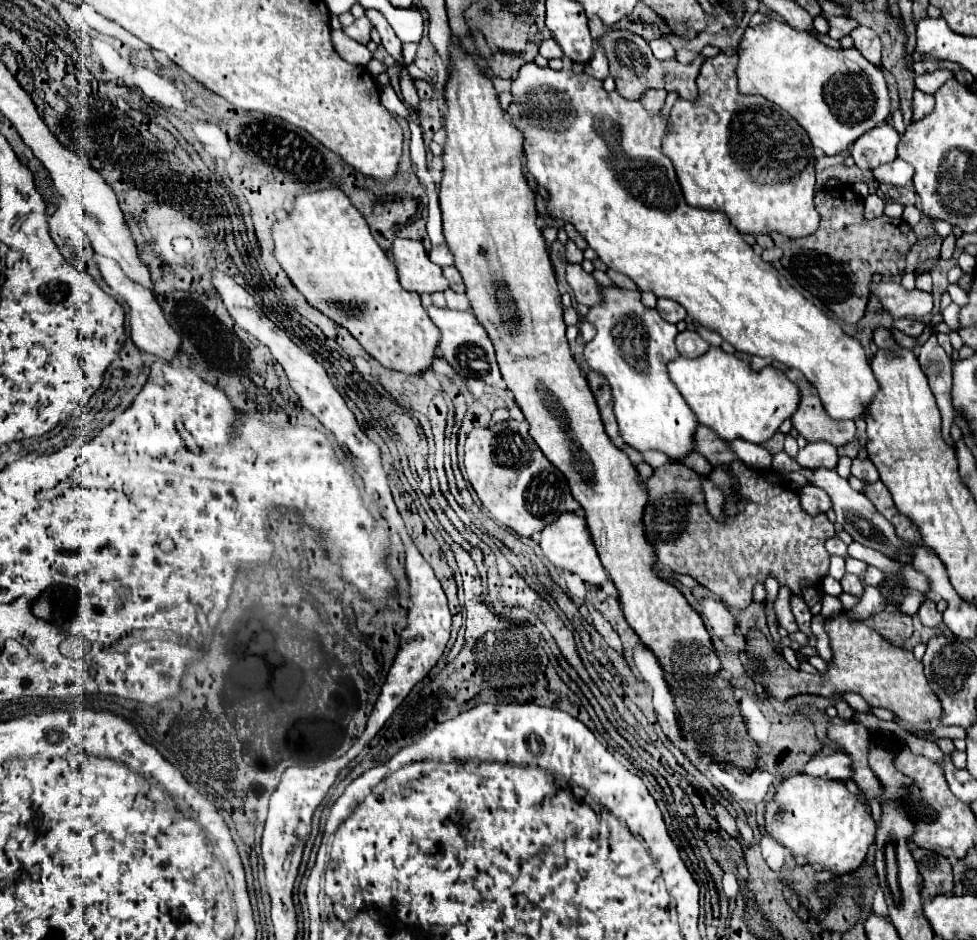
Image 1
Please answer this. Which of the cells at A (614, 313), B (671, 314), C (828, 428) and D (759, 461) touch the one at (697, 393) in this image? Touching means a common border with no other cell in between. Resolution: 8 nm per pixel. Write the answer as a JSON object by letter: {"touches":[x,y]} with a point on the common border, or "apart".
{"A":{"touches":[679,391]},"B":"apart","C":{"touches":[796,389]},"D":{"touches":[745,440]}}

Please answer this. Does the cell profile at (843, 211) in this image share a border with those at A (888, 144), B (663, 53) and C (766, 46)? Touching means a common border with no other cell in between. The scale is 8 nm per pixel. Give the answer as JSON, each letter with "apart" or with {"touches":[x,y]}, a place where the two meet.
{"A":"apart","B":"apart","C":"apart"}

